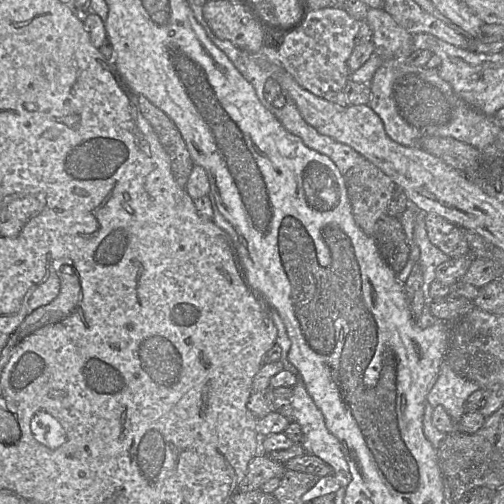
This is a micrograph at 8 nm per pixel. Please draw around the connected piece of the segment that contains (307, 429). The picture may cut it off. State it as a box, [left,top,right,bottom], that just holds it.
[291,379,351,487]

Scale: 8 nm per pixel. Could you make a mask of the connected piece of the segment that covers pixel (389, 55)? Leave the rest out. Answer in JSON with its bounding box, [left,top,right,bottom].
[365,8,502,153]

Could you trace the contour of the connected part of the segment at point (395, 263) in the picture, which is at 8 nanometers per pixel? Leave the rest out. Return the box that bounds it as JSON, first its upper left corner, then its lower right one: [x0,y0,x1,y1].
[373,214,410,274]

